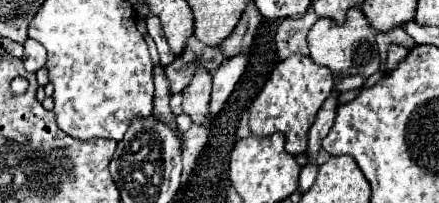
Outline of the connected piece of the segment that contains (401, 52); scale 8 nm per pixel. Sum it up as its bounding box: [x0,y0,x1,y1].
[385,45,407,73]

